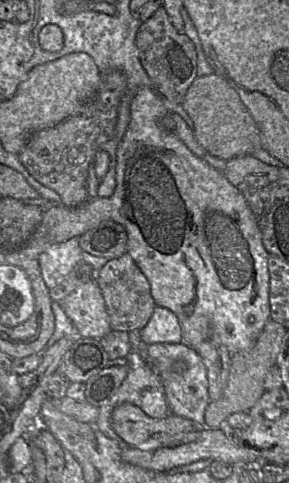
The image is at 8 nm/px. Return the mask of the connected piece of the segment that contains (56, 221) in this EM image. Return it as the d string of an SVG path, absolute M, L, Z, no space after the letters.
M140 87L129 94L130 100L130 119L125 134L118 146L115 160L115 180L116 186L109 197L90 197L85 203L68 207L63 204L48 204L45 208L42 220L34 230L26 244L19 250L27 257L38 257L48 247L65 242L73 237L79 237L88 230L97 227L104 221L112 220L124 226L127 233L127 254L130 255L144 275L147 277L151 286L151 295L157 306L165 307L174 312L180 322L182 329L183 342L187 346L197 346L200 342L210 339L213 344L225 347L232 355L238 352L251 350L265 324L271 320L269 304L269 272L268 258L269 253L265 249L262 241L262 233L257 220L241 192L233 186L225 177L222 171L210 166L204 159L193 154L187 146L171 131L162 125L162 118L168 114L165 101L150 87Z

